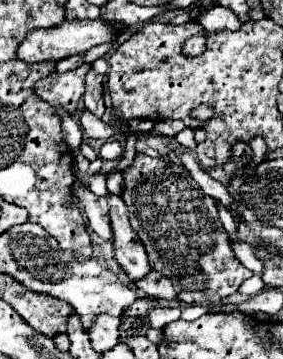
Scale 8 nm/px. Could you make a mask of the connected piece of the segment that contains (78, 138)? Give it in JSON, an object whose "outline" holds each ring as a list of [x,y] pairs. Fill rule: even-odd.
{"outline":[[[57,108],[57,114],[61,116],[61,122],[63,122],[63,138],[67,140],[67,145],[71,150],[79,150],[81,142],[83,142],[83,132],[81,132],[79,124],[75,122],[73,116],[63,114],[63,110],[59,110],[59,108]]]}

